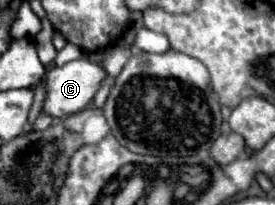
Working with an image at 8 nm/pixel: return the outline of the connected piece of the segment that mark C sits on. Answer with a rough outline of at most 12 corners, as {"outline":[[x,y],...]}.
{"outline":[[88,58],[48,70],[42,112],[84,110],[106,72]]}

